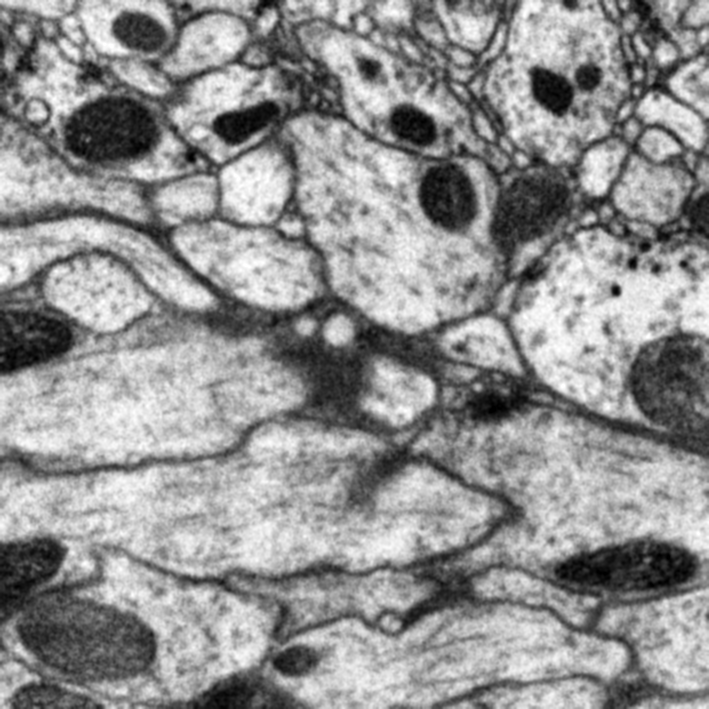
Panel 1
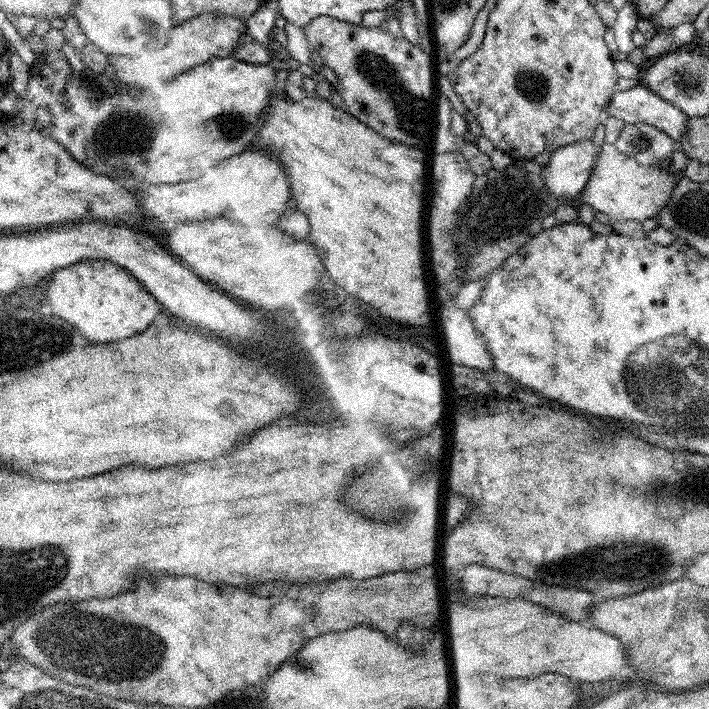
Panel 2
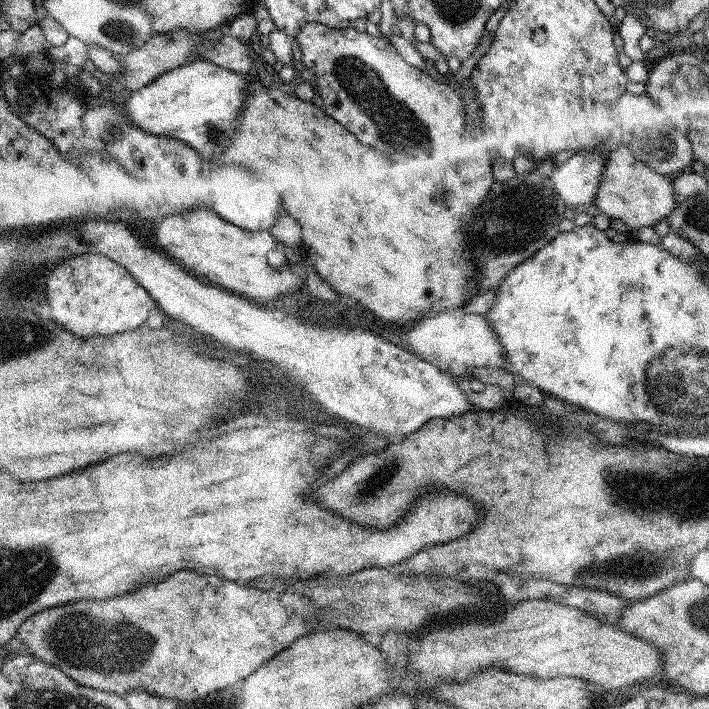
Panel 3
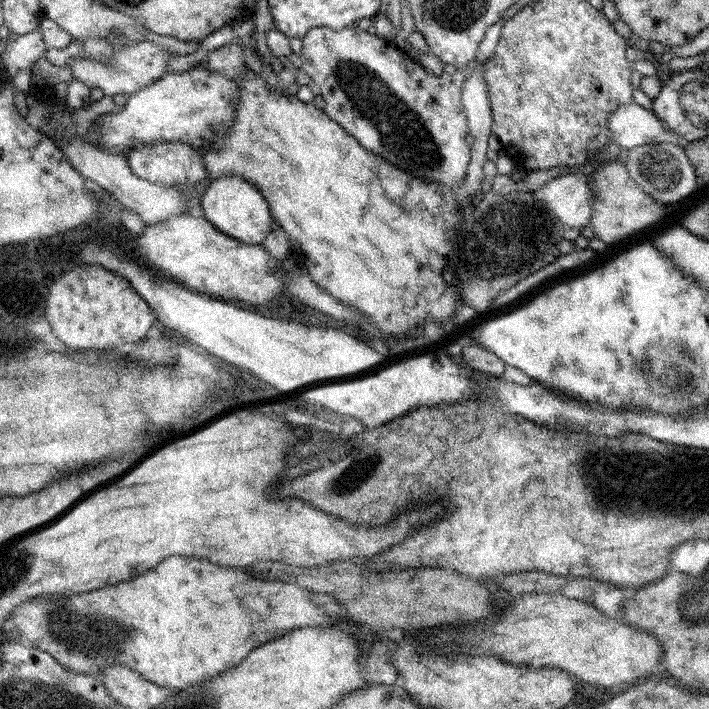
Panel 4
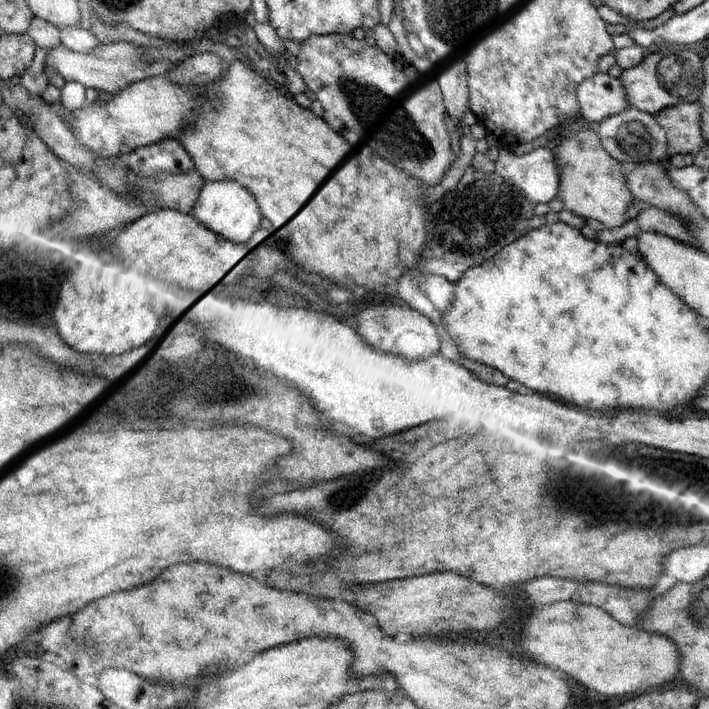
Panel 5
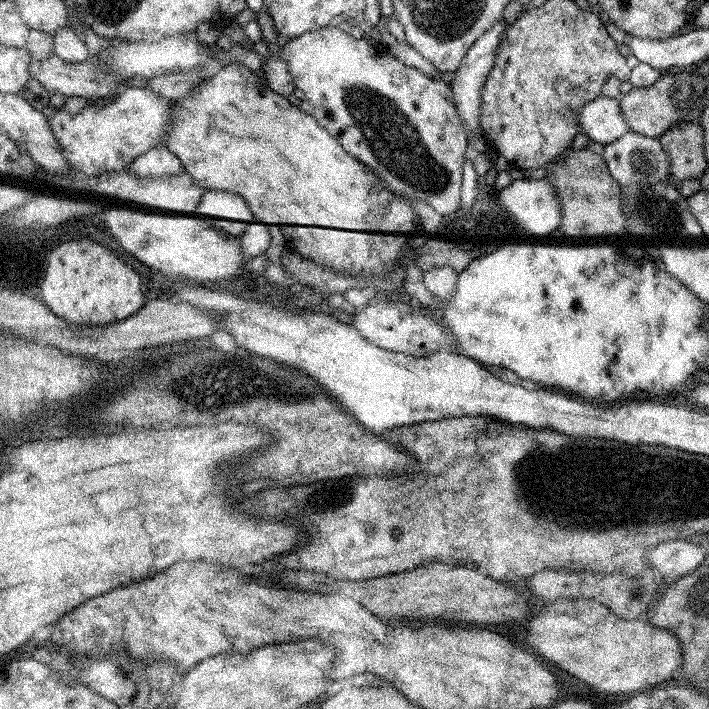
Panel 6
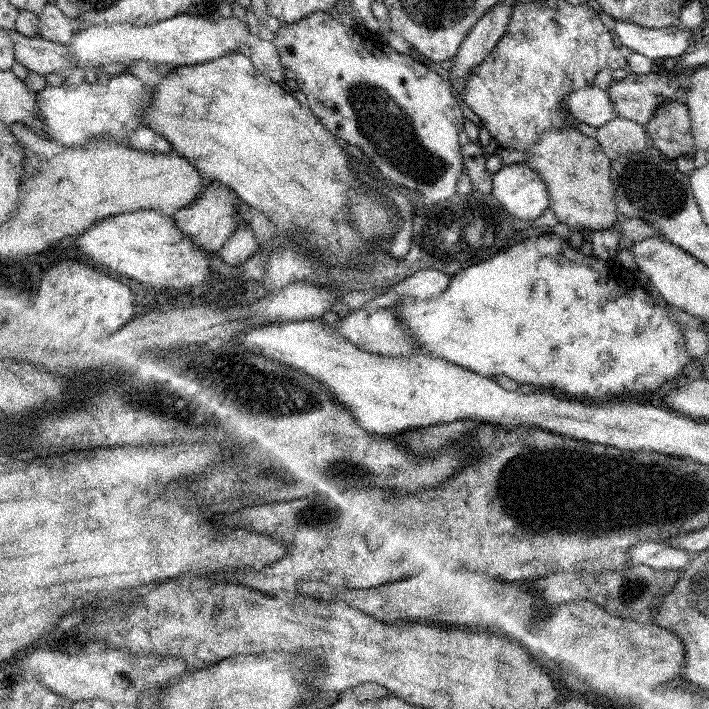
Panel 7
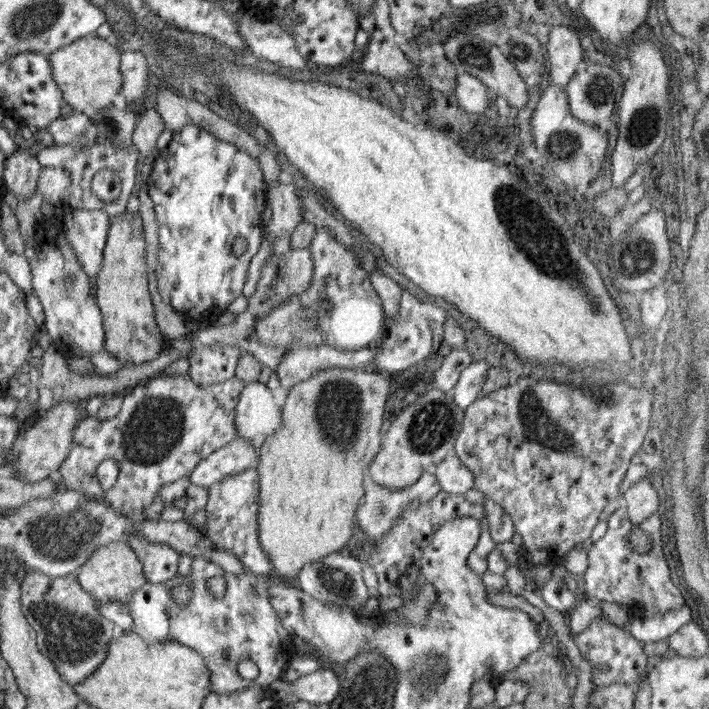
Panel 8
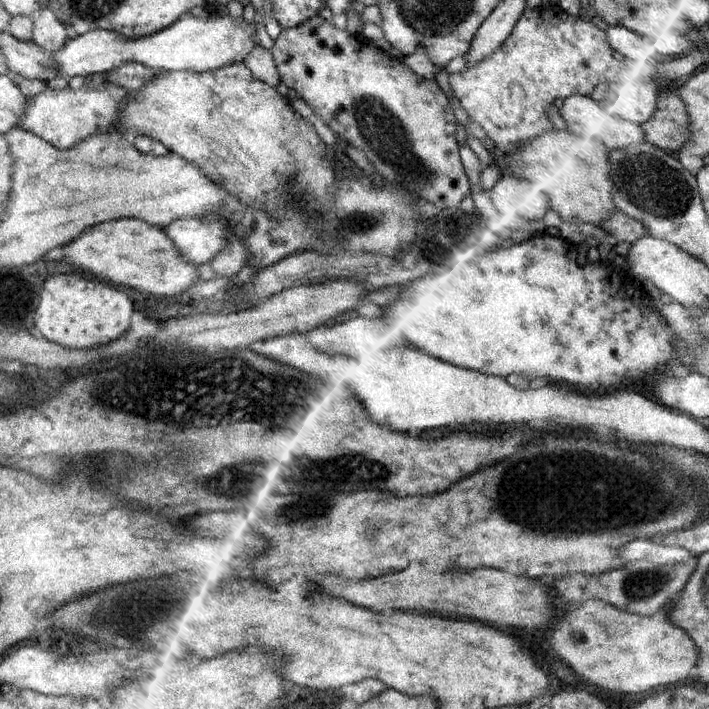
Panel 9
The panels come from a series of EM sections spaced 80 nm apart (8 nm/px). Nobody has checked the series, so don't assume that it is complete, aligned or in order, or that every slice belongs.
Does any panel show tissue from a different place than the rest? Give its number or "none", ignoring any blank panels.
8

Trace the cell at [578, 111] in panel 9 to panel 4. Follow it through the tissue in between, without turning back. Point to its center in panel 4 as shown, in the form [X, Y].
[635, 127]

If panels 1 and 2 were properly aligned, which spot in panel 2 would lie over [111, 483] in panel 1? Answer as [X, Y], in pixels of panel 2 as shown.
[122, 487]

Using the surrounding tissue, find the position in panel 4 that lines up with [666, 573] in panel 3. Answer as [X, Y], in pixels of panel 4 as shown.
[657, 566]

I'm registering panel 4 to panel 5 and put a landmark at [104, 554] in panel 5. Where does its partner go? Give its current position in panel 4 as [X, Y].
[99, 547]

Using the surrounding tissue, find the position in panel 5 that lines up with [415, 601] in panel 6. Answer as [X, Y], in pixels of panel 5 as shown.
[417, 606]

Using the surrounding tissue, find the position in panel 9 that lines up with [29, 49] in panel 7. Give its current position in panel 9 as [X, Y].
[31, 56]

